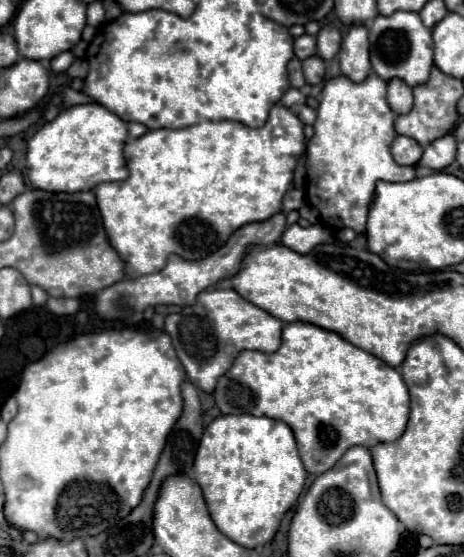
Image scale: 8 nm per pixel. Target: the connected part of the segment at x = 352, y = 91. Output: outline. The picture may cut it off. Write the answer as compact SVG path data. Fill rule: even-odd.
M375 74L361 84L345 76L325 82L313 128L315 134L307 144L305 162L309 204L319 210L327 226L351 228L355 234L363 234L375 182L409 182L415 178L415 168L399 166L389 152L397 134L395 112L387 104L387 82ZM337 194L343 194L341 200L337 200Z

